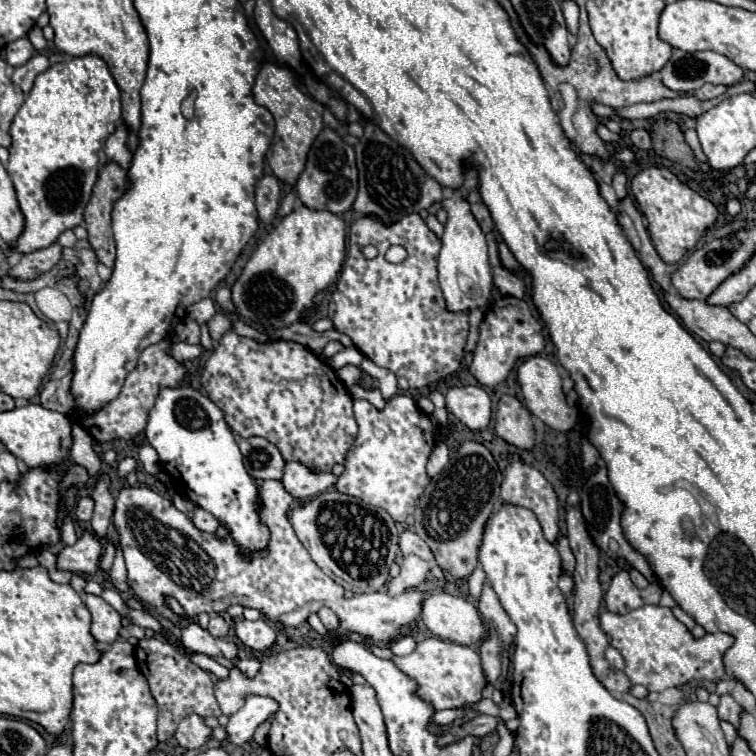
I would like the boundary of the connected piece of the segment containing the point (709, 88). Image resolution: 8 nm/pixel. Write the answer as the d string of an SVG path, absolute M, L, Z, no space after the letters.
M706 83L704 87L700 87L700 89L696 89L694 93L690 93L690 95L694 95L696 99L700 99L700 101L710 101L710 99L716 99L718 95L722 95L726 91L726 87L720 87L720 85L712 85L712 83Z

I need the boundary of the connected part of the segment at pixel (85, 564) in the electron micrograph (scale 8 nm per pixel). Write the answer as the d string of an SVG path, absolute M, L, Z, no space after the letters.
M84 531L82 537L74 545L66 545L56 555L56 569L58 571L70 571L70 573L96 573L98 561L100 561L100 541Z

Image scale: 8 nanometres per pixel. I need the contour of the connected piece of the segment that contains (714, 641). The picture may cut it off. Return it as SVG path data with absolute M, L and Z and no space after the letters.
M644 605L626 615L604 609L598 619L600 629L610 639L610 645L622 653L626 661L624 673L634 685L644 685L648 691L664 691L668 687L686 685L692 679L720 681L724 677L722 655L734 643L728 633L714 633L694 639L690 631L672 615L672 611L660 605Z

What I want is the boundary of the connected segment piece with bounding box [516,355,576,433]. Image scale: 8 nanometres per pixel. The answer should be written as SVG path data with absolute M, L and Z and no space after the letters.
M534 355L534 357L528 357L520 367L518 367L518 373L516 373L516 379L520 383L520 389L522 389L522 395L524 395L524 401L526 401L526 407L532 411L534 417L538 417L540 421L544 421L546 425L550 425L552 429L556 431L570 431L576 423L576 411L572 407L568 407L566 399L564 399L564 393L562 393L562 379L560 379L560 373L556 369L556 365L540 355Z

